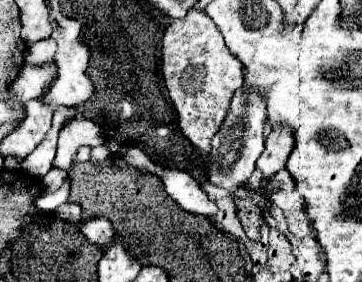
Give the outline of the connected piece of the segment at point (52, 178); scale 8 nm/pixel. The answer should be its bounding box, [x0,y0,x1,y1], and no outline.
[40,169,68,191]

